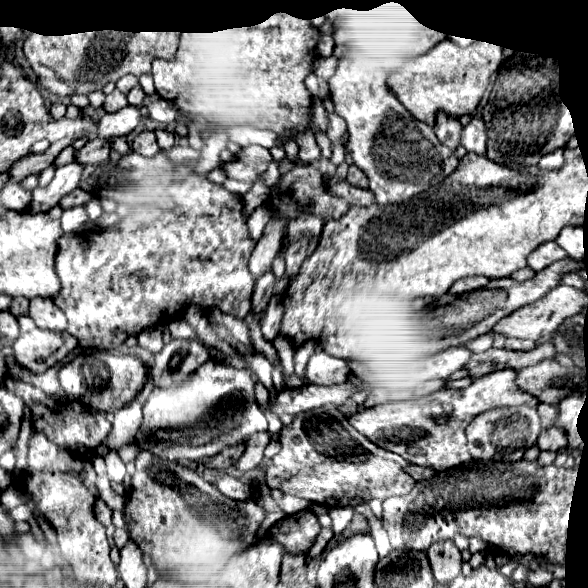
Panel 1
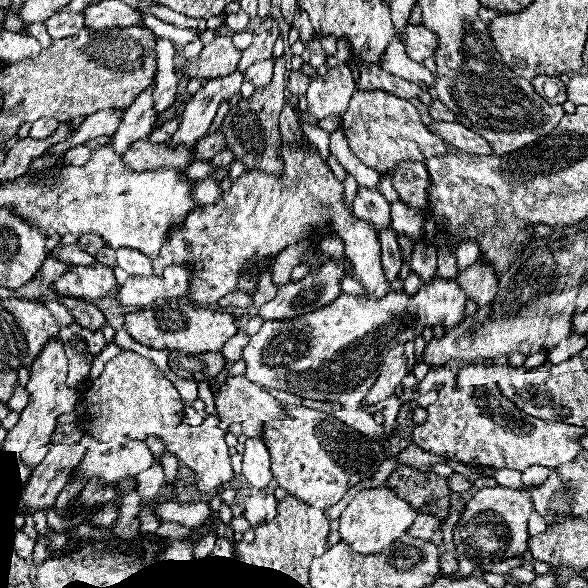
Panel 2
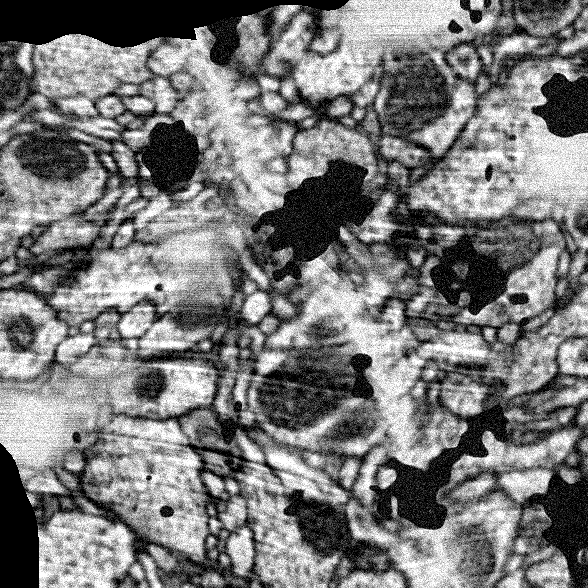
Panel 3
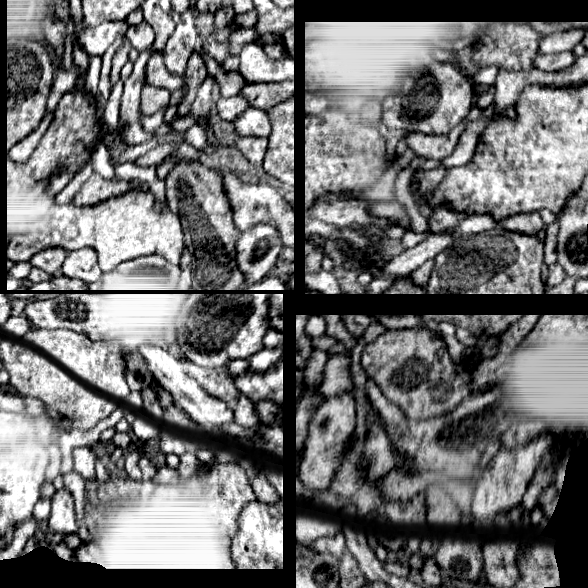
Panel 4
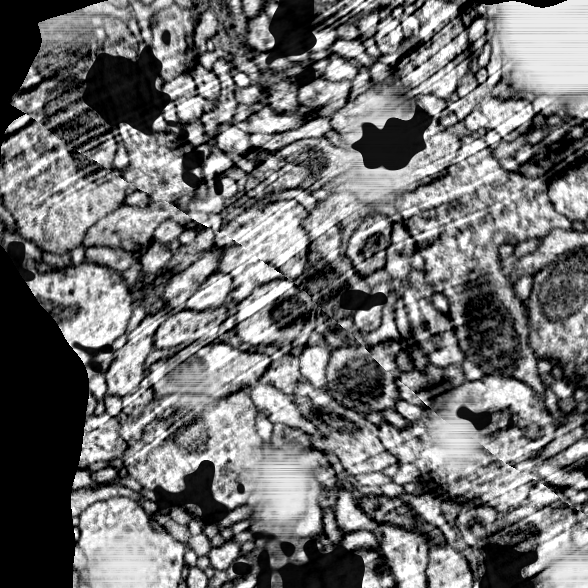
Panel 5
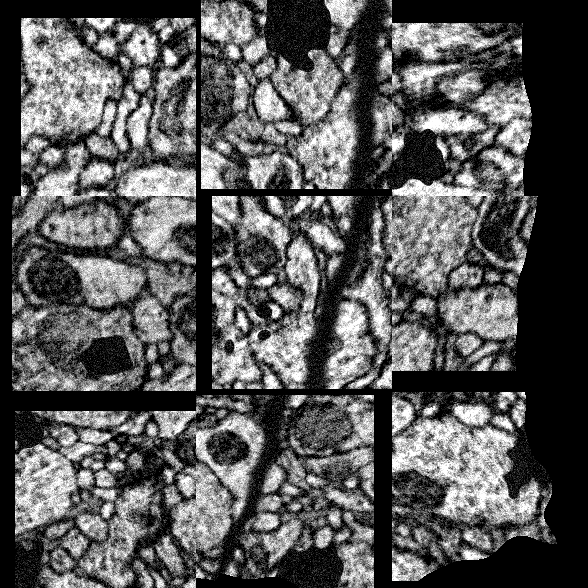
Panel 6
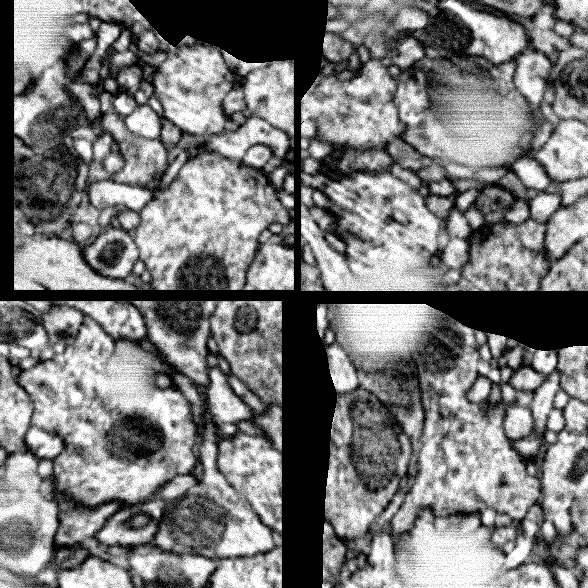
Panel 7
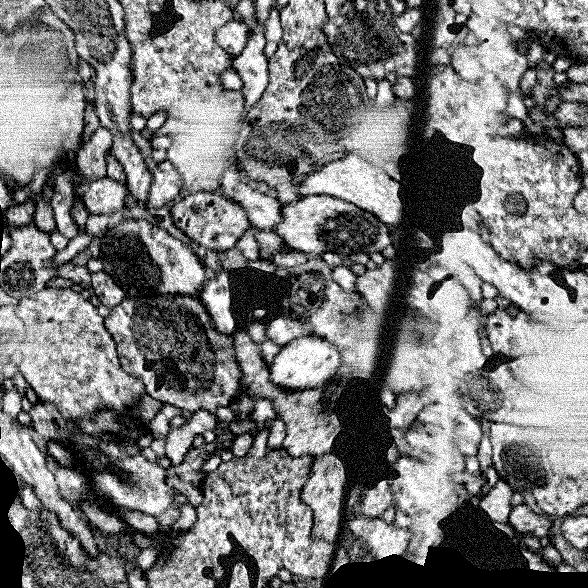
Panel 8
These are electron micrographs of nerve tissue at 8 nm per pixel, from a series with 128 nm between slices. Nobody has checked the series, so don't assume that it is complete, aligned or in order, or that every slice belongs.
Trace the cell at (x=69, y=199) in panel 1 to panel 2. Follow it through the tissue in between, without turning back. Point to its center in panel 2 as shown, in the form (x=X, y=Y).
(x=207, y=147)

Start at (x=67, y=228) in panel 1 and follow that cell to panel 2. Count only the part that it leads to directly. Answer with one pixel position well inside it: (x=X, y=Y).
(x=196, y=171)

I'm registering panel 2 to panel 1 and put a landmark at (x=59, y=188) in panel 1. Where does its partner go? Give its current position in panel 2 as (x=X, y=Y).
(x=178, y=140)

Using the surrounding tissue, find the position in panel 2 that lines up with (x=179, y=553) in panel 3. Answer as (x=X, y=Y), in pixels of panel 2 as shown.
(x=197, y=458)

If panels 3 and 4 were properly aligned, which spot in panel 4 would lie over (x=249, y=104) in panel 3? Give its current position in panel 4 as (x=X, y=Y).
(x=232, y=68)

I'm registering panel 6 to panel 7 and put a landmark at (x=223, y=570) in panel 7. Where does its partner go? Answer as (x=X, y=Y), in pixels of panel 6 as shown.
(x=362, y=453)

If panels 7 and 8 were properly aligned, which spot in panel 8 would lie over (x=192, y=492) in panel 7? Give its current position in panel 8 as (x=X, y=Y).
(x=473, y=368)

